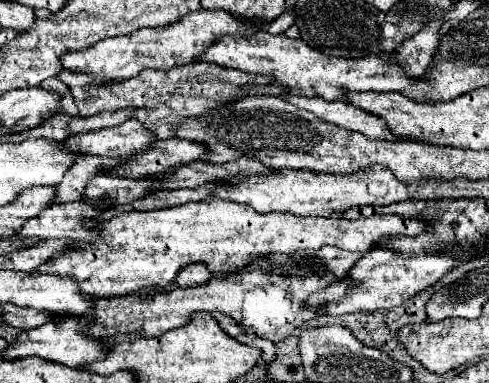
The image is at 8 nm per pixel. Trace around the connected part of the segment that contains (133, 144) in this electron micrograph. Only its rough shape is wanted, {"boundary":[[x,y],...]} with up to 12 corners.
{"boundary":[[141,122],[71,134],[67,152],[131,156],[155,140]]}

